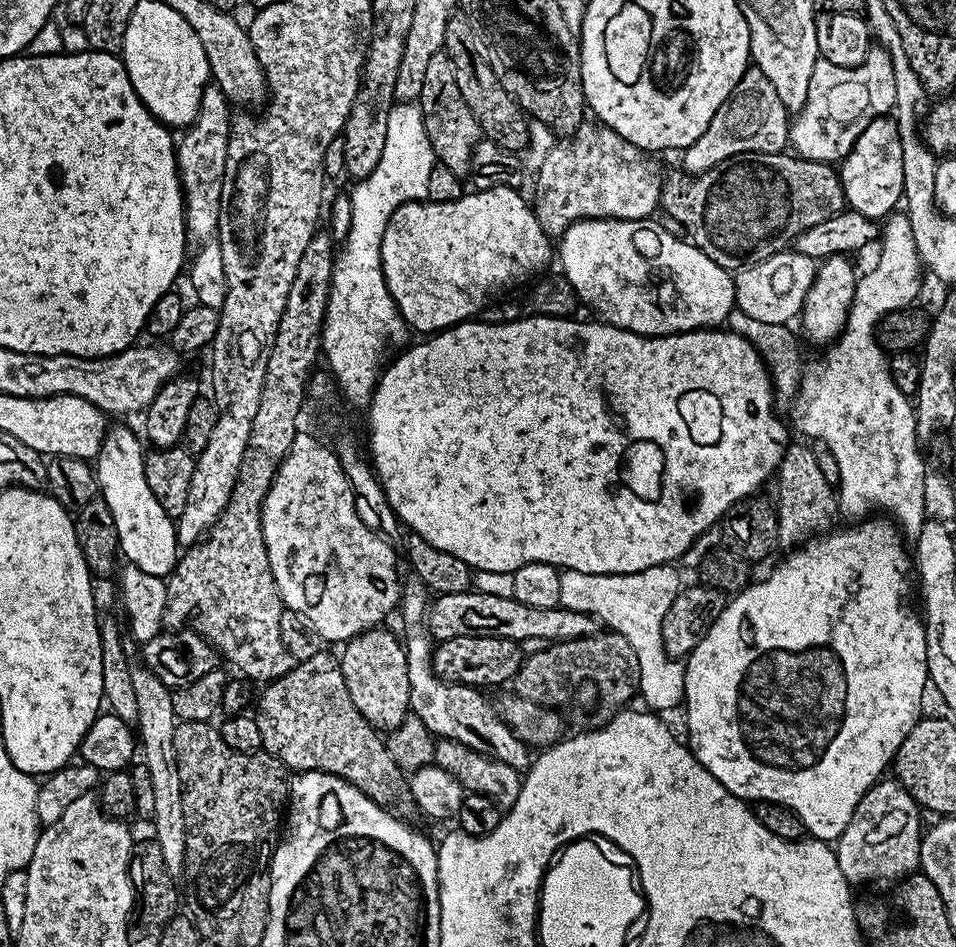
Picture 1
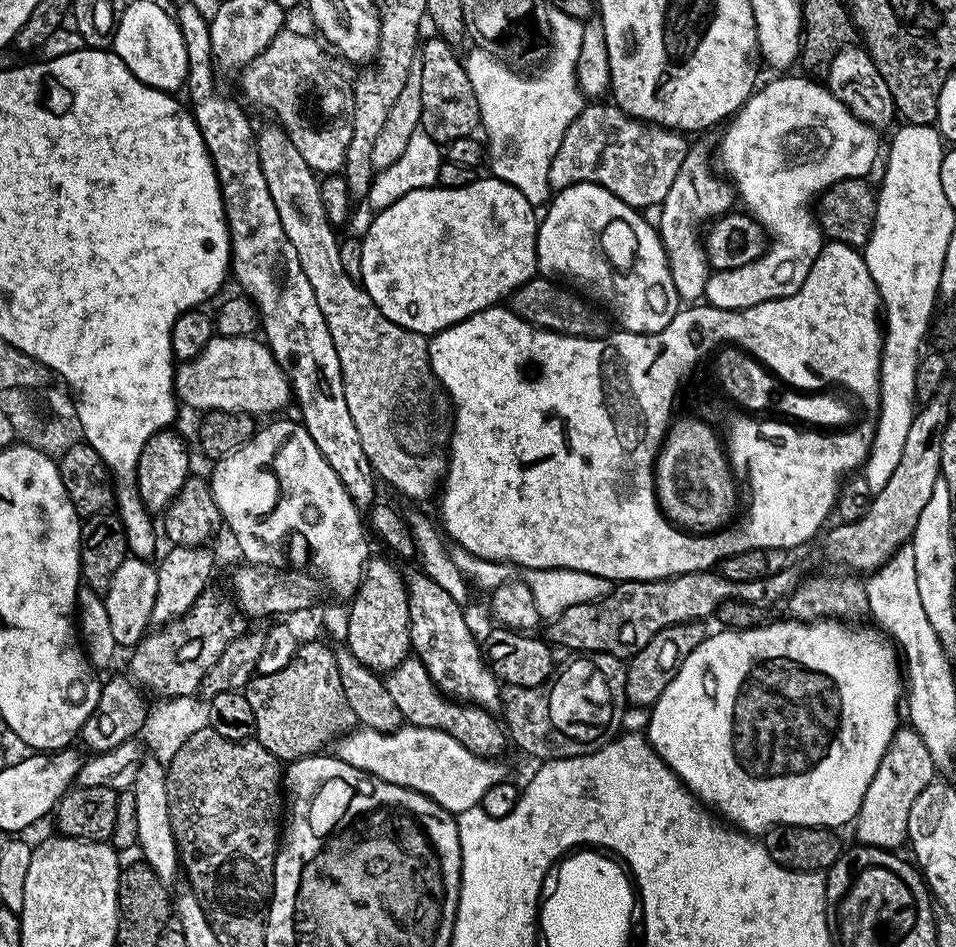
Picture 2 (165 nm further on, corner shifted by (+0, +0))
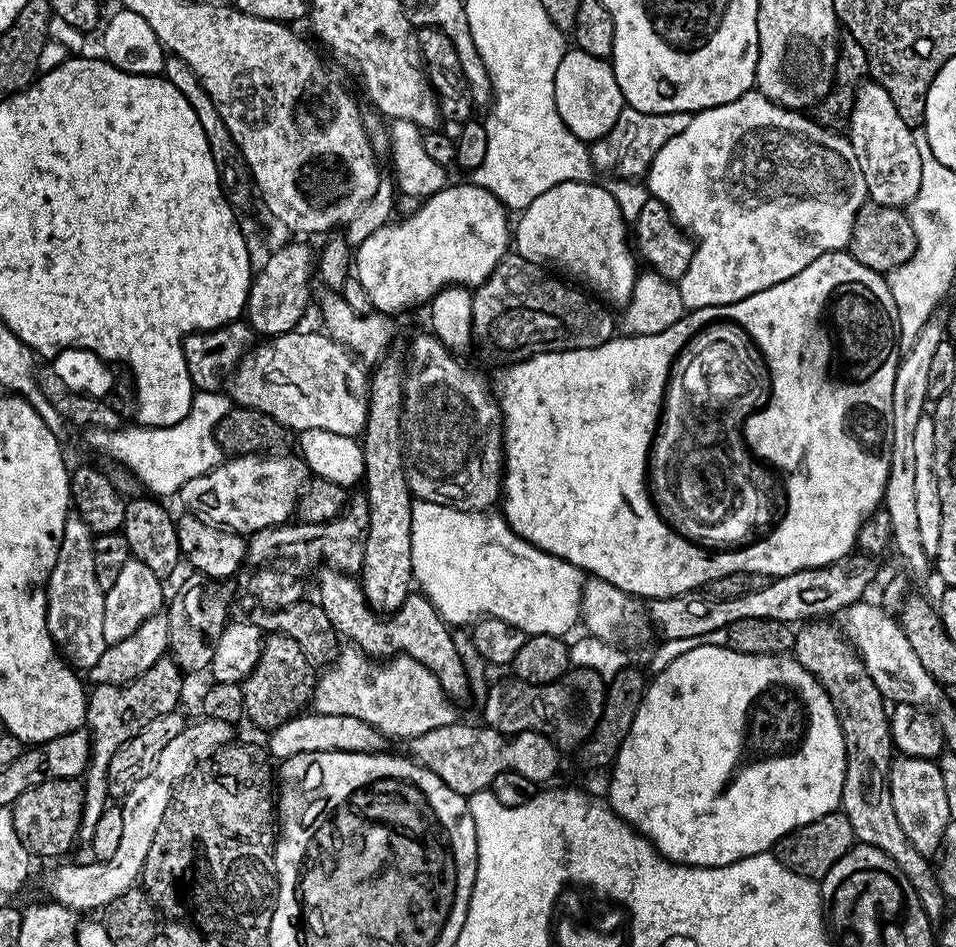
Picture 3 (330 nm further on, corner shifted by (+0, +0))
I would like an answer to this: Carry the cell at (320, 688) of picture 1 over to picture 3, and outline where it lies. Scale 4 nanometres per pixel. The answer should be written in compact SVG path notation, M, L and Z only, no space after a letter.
M269 635L264 642L264 653L258 658L258 666L254 666L252 673L242 682L245 717L249 721L252 719L258 727L271 730L307 709L318 679L317 673L312 673L312 667L313 661L294 638Z

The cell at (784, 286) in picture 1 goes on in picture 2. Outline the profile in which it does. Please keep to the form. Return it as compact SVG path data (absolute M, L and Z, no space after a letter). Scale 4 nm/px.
M792 74L781 75L784 76L781 80L772 80L765 88L757 87L723 129L720 168L736 183L735 195L748 204L756 204L755 219L771 240L754 262L725 272L713 271L709 275L703 299L722 310L742 310L762 302L781 300L797 292L802 282L806 282L806 274L810 274L826 243L814 215L813 201L838 182L867 177L867 172L876 164L877 129L861 122L823 83L804 74L788 75Z

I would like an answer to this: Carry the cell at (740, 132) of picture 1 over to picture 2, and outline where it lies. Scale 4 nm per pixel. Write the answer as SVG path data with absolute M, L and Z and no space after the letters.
M696 146L689 147L686 158L670 186L670 194L666 194L662 204L662 224L658 229L681 301L696 302L704 295L710 265L708 254L704 250L702 225L715 217L725 215L733 207L734 196L731 191L728 192L716 192L716 180L708 173L707 150Z

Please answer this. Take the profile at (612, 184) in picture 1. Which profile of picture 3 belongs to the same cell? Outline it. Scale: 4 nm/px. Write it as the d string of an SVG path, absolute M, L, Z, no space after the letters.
M630 107L620 112L620 117L614 126L600 140L593 140L590 144L592 166L597 173L610 173L613 177L622 180L636 180L647 173L654 162L654 154L662 150L662 146L670 138L674 138L686 126L690 126L693 113L671 112L670 114L646 114Z

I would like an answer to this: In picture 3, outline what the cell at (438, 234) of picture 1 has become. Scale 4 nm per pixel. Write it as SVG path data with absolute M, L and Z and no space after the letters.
M452 182L421 204L424 205L405 220L385 224L354 248L354 275L360 279L362 286L366 286L366 294L370 294L370 302L377 313L393 314L411 304L427 305L441 288L475 286L486 282L486 278L490 278L493 270L509 255L510 212L502 201L490 194L490 190L471 182Z

